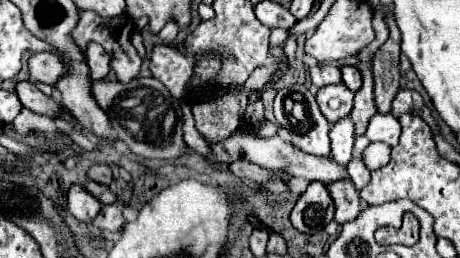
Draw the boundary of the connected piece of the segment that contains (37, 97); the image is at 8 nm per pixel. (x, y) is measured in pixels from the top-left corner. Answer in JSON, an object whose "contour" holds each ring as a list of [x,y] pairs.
{"contour":[[[16,82],[16,96],[20,98],[22,106],[36,112],[36,114],[46,114],[50,118],[56,118],[60,114],[60,106],[54,102],[54,98],[42,94],[32,82]]]}

